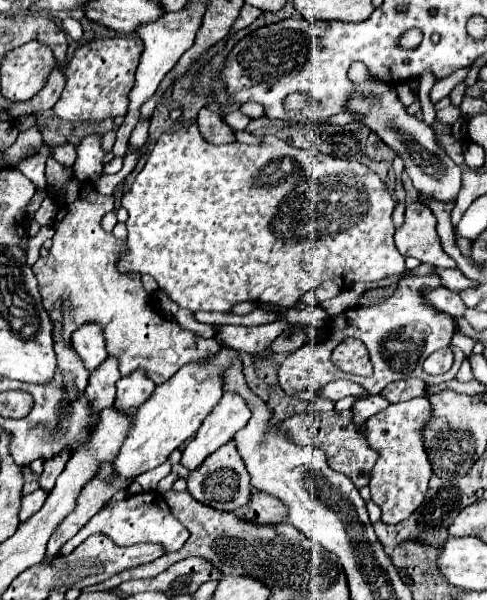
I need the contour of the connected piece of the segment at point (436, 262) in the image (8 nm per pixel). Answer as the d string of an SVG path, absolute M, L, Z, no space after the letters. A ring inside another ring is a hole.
M412 203L406 207L404 223L396 229L396 247L404 257L416 257L422 263L437 267L458 269L456 261L440 245L432 211L422 203Z

